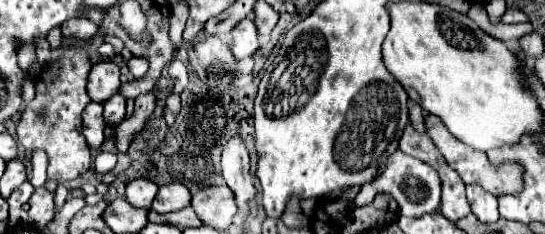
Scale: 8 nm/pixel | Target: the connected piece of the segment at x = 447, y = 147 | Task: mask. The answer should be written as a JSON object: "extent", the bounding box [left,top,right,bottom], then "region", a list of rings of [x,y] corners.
{"extent":[424,115,522,197],"region":[[[424,115],[426,121],[426,135],[434,141],[434,145],[438,147],[438,151],[444,155],[446,163],[462,177],[464,183],[476,183],[480,187],[484,187],[486,191],[490,191],[494,197],[500,197],[502,193],[518,193],[518,189],[522,189],[522,167],[514,165],[514,163],[502,163],[502,165],[492,165],[486,157],[486,153],[482,151],[470,151],[470,147],[462,141],[458,141],[448,129],[446,125],[442,125],[442,121],[438,121],[438,117],[434,115]]]}

